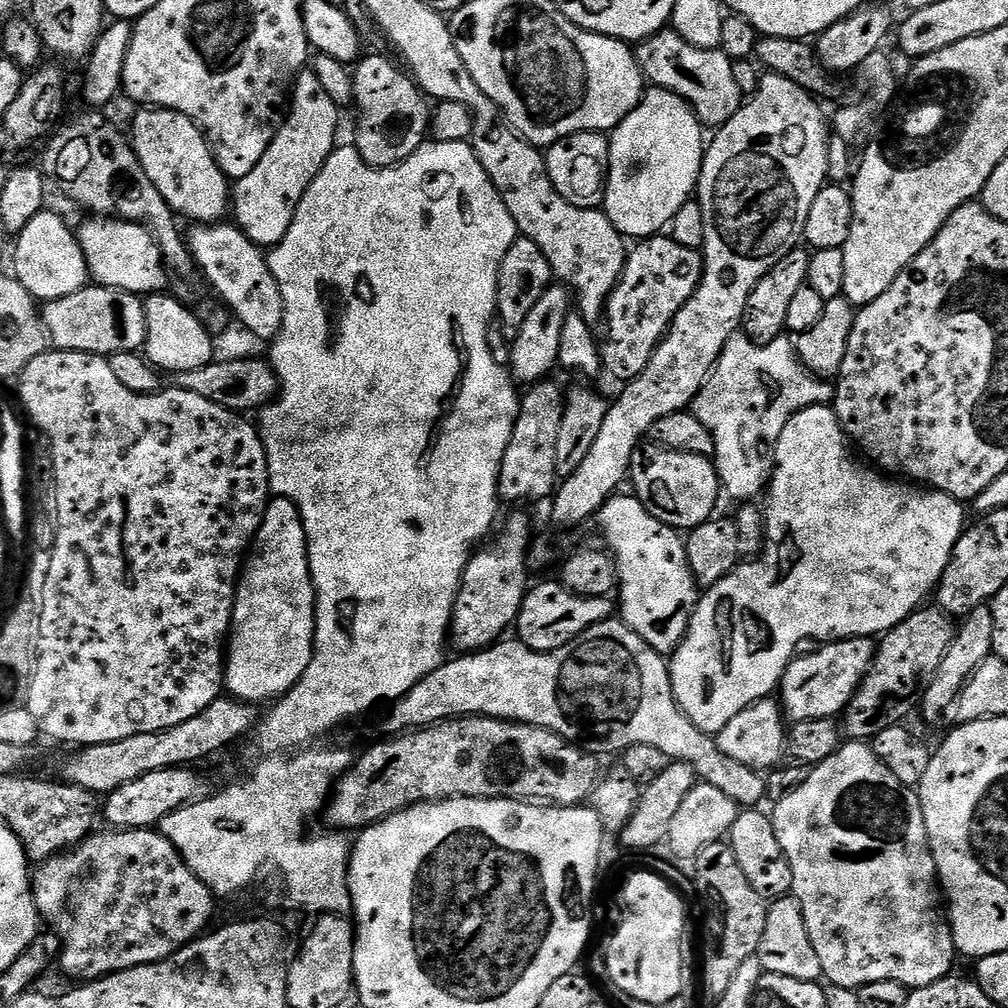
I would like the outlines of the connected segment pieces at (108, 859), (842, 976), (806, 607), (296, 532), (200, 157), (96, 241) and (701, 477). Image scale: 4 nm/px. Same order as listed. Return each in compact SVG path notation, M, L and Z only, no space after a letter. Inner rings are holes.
M129 828L127 830L107 830L108 832L97 831L95 834L87 836L81 840L75 848L71 849L67 854L51 856L48 860L43 861L39 865L40 868L35 869L34 875L31 877L32 882L32 901L36 903L37 913L41 917L44 916L52 923L55 939L58 941L58 964L60 960L60 968L68 976L73 976L73 981L87 982L89 980L99 980L102 976L109 976L115 972L125 972L134 966L146 966L147 964L156 964L159 960L170 958L175 952L179 952L181 948L191 944L192 941L200 939L209 931L212 919L216 916L216 903L218 897L216 893L210 890L210 886L206 886L206 882L202 882L202 878L198 878L190 870L190 866L186 866L186 862L180 857L180 851L177 850L171 842L164 837L164 833L156 828ZM79 876L88 876L84 880L84 885L80 888L80 893L76 896L76 901L72 904L72 909L68 912L68 884L75 882Z
M864 742L841 743L833 756L812 768L810 778L806 778L802 786L798 786L790 794L775 801L773 808L776 809L771 809L770 815L774 834L778 834L778 846L782 846L792 871L791 895L795 896L802 906L802 914L806 918L806 930L810 930L810 942L818 954L820 971L828 984L859 990L865 988L870 982L889 980L898 982L911 990L930 986L953 971L952 963L958 960L958 953L952 937L952 926L946 911L946 904L942 899L942 889L936 875L936 863L928 845L926 822L922 814L919 795L909 785L898 782L898 778L894 778L890 770L886 770L886 766L876 757L871 746Z
M815 404L804 408L798 414L794 414L790 418L790 422L786 422L786 427L782 429L782 438L778 438L776 443L772 479L766 489L768 508L766 504L764 551L747 562L737 564L733 572L726 574L726 578L714 582L714 586L706 589L703 595L697 599L696 608L688 623L688 633L684 635L684 641L670 656L668 673L672 679L674 698L680 709L686 714L686 718L690 718L690 722L694 722L694 726L698 726L698 730L718 733L722 730L722 726L726 726L726 722L730 722L730 718L742 714L742 710L746 710L746 706L759 700L769 699L779 689L780 680L783 678L785 670L797 655L798 649L796 647L807 636L813 636L814 639L820 640L816 642L835 642L854 636L875 637L877 634L883 634L894 626L898 626L911 612L921 607L927 601L924 599L927 596L929 599L933 595L936 585L940 583L960 533L966 527L965 505L944 492L929 490L924 486L913 486L908 482L897 482L895 479L881 474L875 467L869 466L867 463L864 463L865 465L859 464L855 455L857 456L857 453L850 447L850 441L844 435L844 427L838 422L835 407Z
M272 498L236 585L236 605L232 611L230 639L226 644L224 687L227 695L257 706L263 705L263 700L279 700L300 681L306 666L310 666L315 637L316 587L312 584L312 571L308 565L308 539L304 523L294 502Z
M144 106L139 111L132 120L132 149L142 162L142 170L146 170L146 178L150 178L154 186L158 186L158 194L166 198L177 217L184 219L185 216L188 220L196 220L192 222L200 226L211 226L223 221L230 212L230 181L218 166L212 145L208 143L202 129L193 120L186 118L186 114L178 114L169 108Z
M88 218L78 228L78 239L89 277L99 287L137 294L160 294L167 289L164 287L170 281L170 273L164 267L164 256L156 245L156 239L140 224L115 218Z
M641 446L632 453L630 469L631 491L666 526L677 530L691 530L713 519L716 503L722 497L720 476L715 463L707 456L671 452L659 446Z

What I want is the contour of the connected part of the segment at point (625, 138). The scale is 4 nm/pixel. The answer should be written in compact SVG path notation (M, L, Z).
M655 86L649 87L645 91L644 97L640 99L638 107L617 128L612 129L608 141L608 181L604 184L602 211L613 226L620 231L621 236L625 238L631 238L631 236L636 236L635 238L647 238L663 233L671 225L674 214L678 214L678 210L682 210L682 206L687 200L693 199L696 185L700 182L700 171L702 170L702 162L704 161L704 153L706 151L706 136L704 140L703 131L705 132L705 129L702 127L700 119L696 116L696 111L685 100L670 90Z

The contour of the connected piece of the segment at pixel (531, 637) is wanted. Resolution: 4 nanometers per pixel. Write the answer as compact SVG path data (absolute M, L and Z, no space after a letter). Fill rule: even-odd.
M552 580L545 584L533 583L529 587L514 625L515 639L523 642L532 652L556 652L581 636L590 626L611 620L614 616L614 604L609 597L579 596Z

